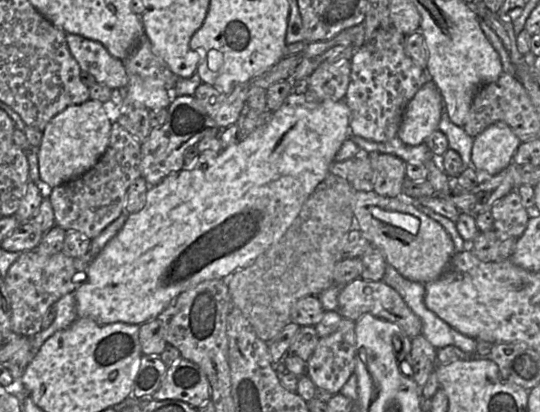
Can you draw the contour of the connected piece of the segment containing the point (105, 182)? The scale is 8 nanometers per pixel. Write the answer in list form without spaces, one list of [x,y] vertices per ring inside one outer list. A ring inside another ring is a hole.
[[[112,123],[108,147],[96,165],[79,177],[52,189],[49,195],[55,224],[65,231],[75,230],[86,235],[90,240],[97,237],[123,211],[126,194],[133,181],[141,176],[141,143],[120,124]]]

